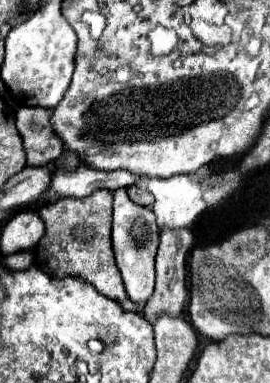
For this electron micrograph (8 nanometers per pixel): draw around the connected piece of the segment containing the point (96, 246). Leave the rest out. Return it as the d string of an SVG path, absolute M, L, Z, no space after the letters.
M95 190L87 198L61 198L39 210L45 222L45 236L35 246L35 264L43 268L49 276L79 276L93 284L99 294L123 302L127 292L115 264L115 254L111 246L111 206L113 194L109 190Z

